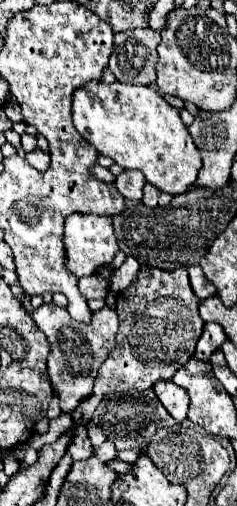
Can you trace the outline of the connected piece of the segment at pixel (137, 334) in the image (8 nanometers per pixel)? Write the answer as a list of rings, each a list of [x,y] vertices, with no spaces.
[[[140,266],[132,284],[116,298],[116,312],[120,316],[120,330],[116,336],[116,348],[100,368],[100,378],[94,384],[94,392],[72,414],[60,414],[50,420],[50,430],[44,436],[34,434],[28,444],[40,450],[44,444],[54,442],[60,434],[76,424],[88,424],[96,406],[108,394],[122,394],[128,390],[148,390],[158,380],[170,380],[174,372],[194,356],[196,342],[202,334],[204,322],[198,314],[198,298],[194,296],[188,280],[188,270],[160,270]]]

